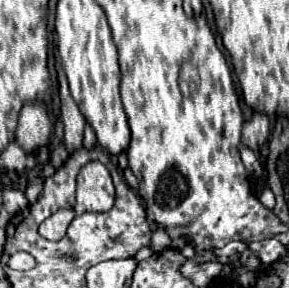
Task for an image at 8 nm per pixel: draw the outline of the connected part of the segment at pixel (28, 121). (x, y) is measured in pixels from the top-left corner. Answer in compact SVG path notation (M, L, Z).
M27 104L19 114L17 142L25 152L33 152L49 142L53 122L43 104Z

